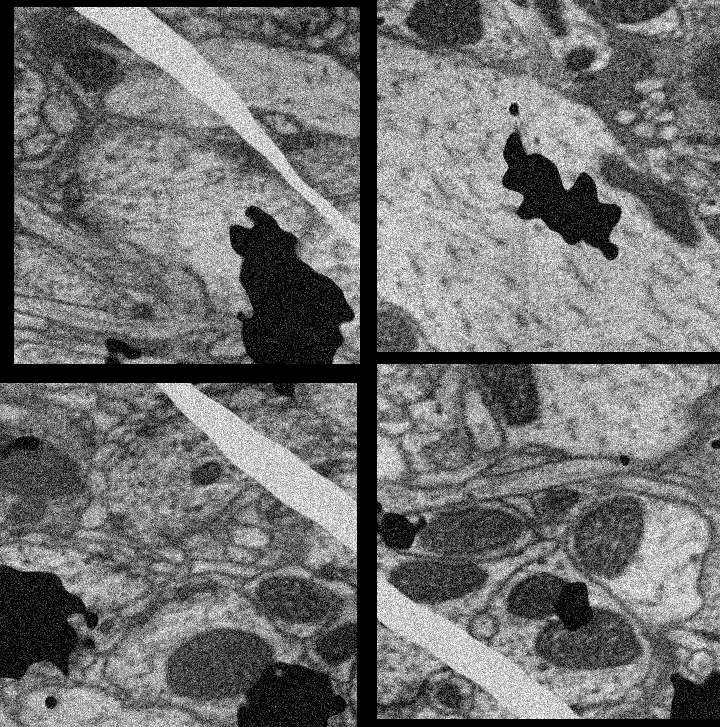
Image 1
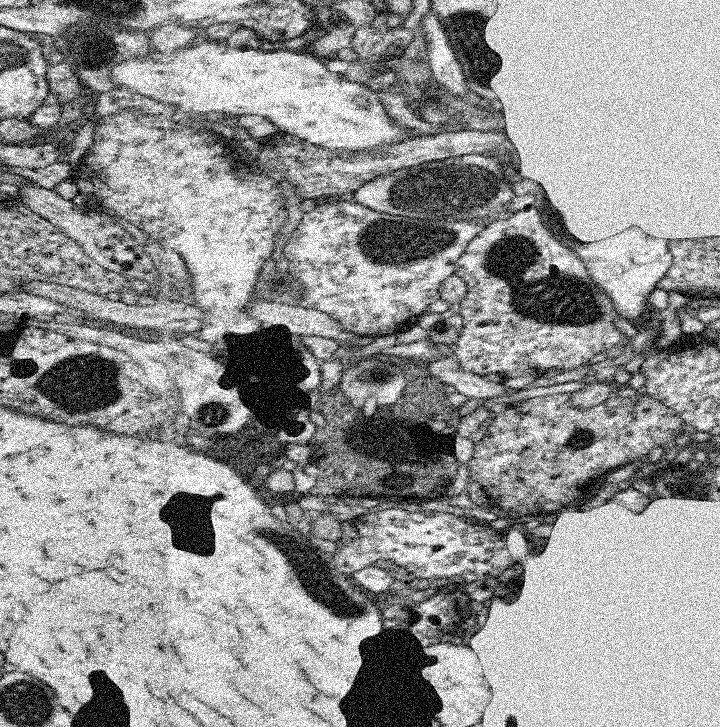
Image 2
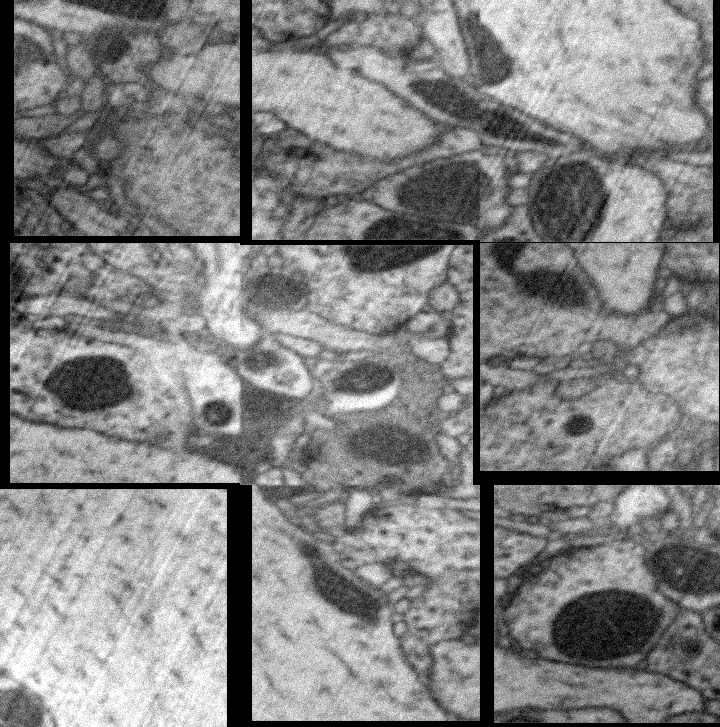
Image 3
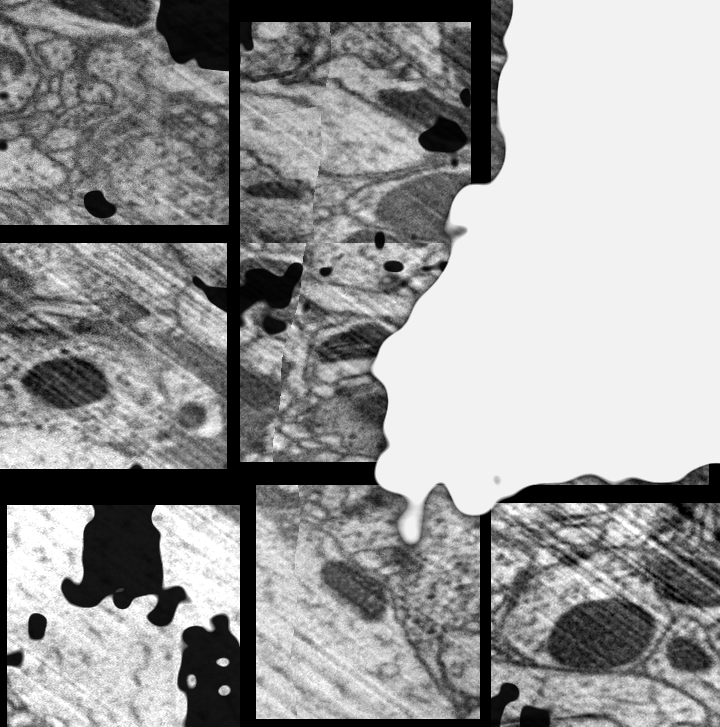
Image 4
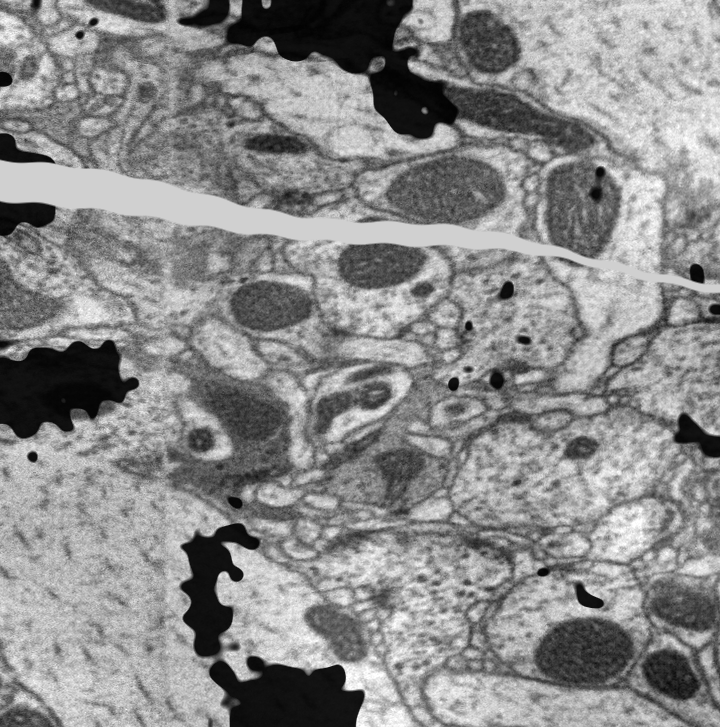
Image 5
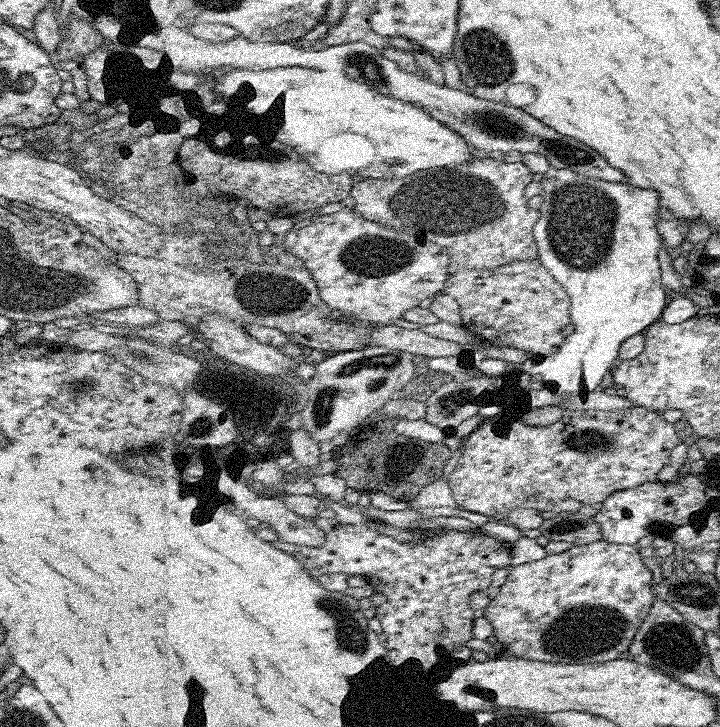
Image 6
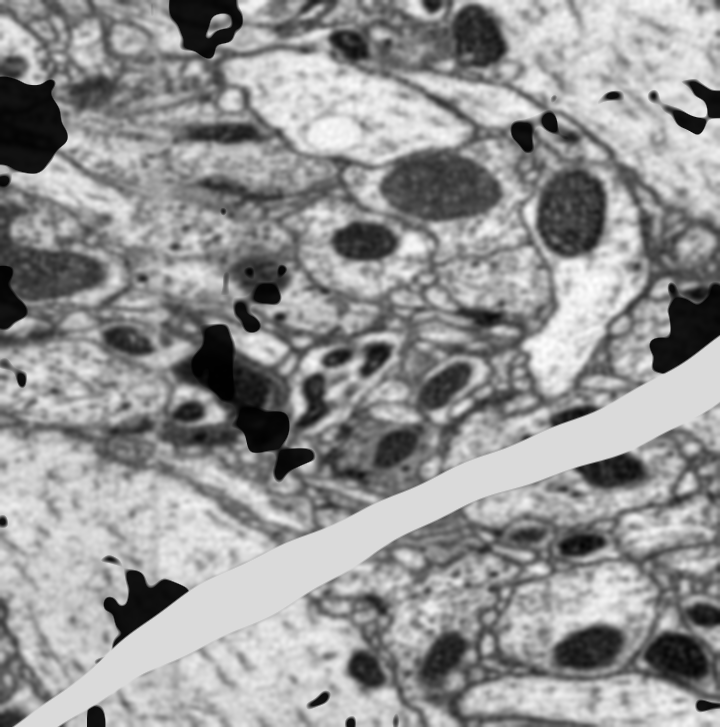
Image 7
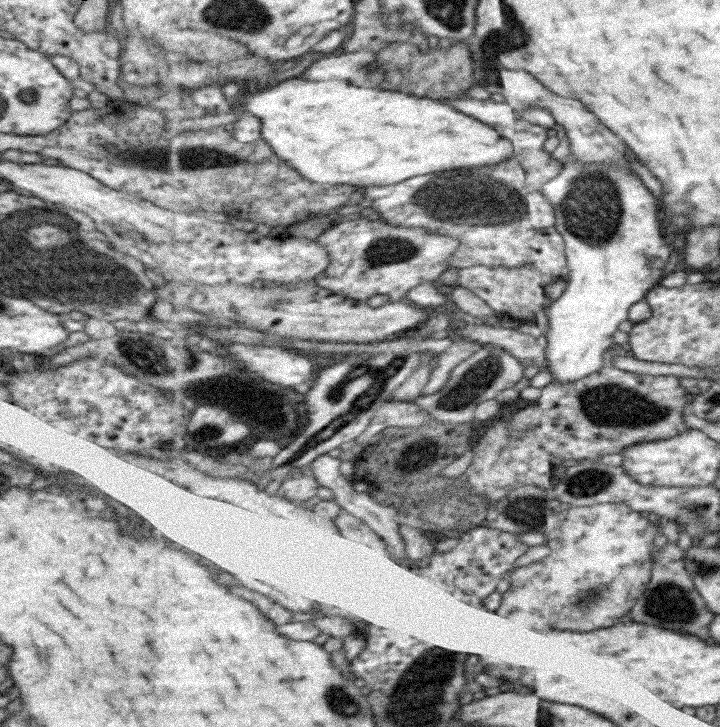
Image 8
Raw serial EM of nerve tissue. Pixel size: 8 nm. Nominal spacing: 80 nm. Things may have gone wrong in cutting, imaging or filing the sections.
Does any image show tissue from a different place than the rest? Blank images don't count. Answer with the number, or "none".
none

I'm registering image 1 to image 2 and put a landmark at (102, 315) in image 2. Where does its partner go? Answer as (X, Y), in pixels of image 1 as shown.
(107, 332)

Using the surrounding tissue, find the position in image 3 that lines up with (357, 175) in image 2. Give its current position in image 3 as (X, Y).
(369, 172)

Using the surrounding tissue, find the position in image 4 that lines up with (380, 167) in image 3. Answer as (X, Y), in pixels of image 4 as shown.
(360, 178)

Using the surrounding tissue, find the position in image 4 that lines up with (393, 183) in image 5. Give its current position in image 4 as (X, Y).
(383, 201)

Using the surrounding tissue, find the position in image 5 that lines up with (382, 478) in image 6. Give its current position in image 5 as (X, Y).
(379, 493)

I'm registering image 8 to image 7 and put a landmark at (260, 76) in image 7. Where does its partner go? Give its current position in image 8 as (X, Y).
(275, 106)

